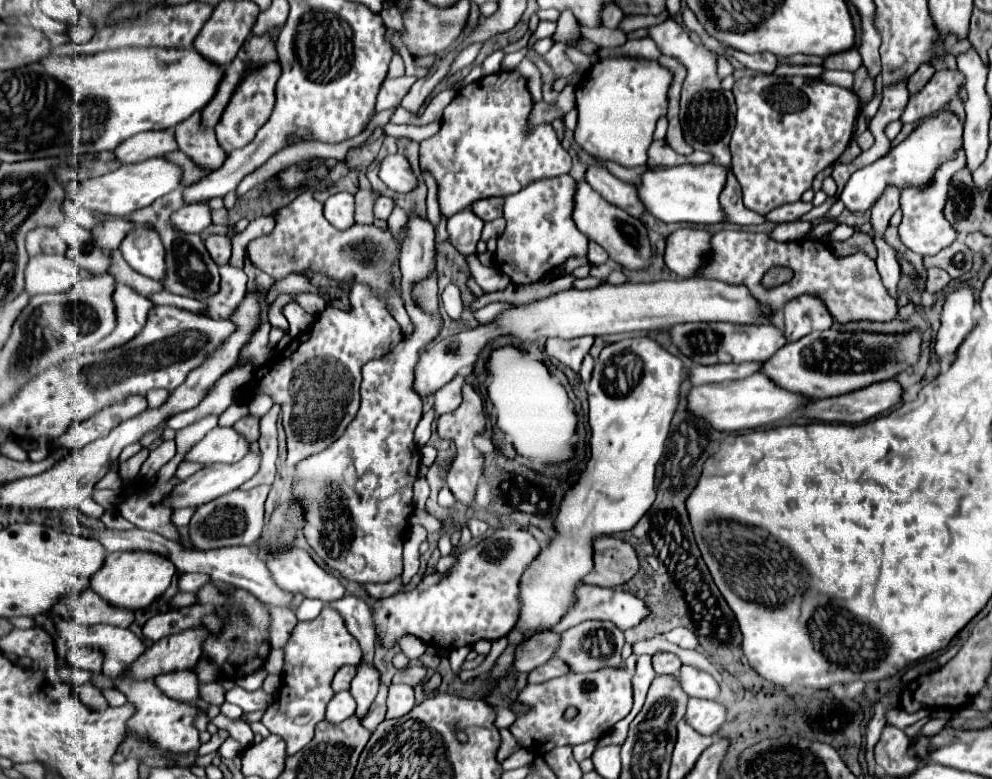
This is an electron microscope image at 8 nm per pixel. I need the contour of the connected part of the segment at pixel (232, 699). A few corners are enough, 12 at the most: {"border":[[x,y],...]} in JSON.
{"border":[[236,686],[226,702],[244,712],[268,708],[272,696],[264,690],[246,692]]}

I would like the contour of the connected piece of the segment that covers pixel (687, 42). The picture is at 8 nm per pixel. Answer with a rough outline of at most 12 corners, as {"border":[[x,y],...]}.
{"border":[[672,18],[650,26],[662,54],[682,60],[686,142],[730,166],[732,92],[718,54]]}

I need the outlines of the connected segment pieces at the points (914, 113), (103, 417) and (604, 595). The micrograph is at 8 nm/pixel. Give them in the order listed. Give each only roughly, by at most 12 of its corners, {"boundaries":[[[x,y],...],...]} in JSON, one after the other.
{"boundaries":[[[938,70],[910,98],[900,120],[936,114],[964,88],[960,70]],[[130,396],[74,424],[52,446],[80,450],[108,436],[124,420],[146,410],[146,400]],[[576,586],[576,600],[552,632],[584,620],[610,620],[620,630],[648,614],[630,592]]]}

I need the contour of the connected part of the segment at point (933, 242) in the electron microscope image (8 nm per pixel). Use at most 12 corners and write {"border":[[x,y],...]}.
{"border":[[966,156],[936,170],[930,188],[902,192],[903,244],[934,256],[958,238],[944,220],[948,184]]}

